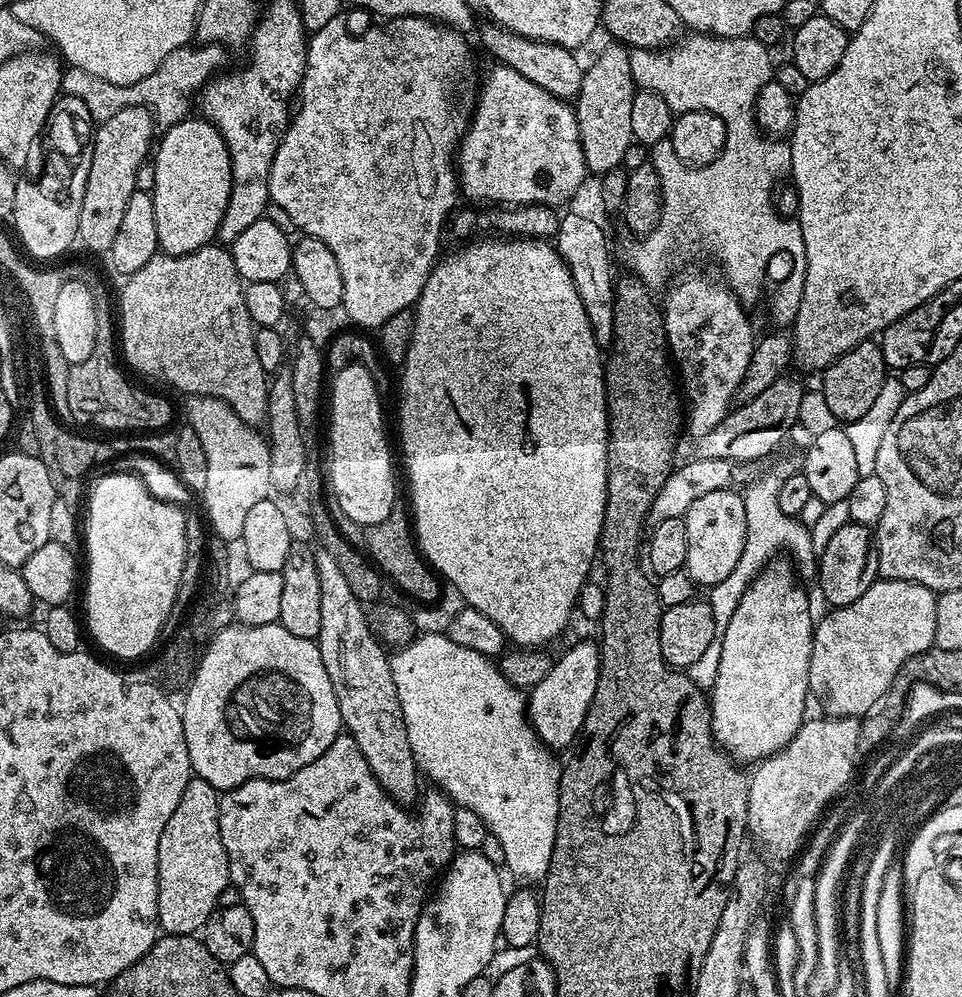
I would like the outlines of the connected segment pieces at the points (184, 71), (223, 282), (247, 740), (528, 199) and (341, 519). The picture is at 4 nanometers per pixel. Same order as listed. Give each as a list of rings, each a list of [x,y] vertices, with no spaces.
[[[201,43],[196,46],[200,48],[192,47],[185,46],[174,50],[174,54],[166,54],[166,62],[162,62],[162,66],[154,70],[154,74],[142,78],[142,82],[118,86],[114,82],[106,82],[106,78],[86,74],[86,70],[69,67],[64,72],[60,86],[63,95],[82,98],[82,102],[86,102],[88,113],[91,114],[93,121],[114,118],[118,110],[138,106],[152,113],[152,123],[157,129],[167,130],[189,115],[188,107],[191,104],[193,107],[200,89],[225,67],[223,64],[228,60],[227,54],[224,53],[227,51],[221,45]]]
[[[213,242],[181,256],[157,254],[150,258],[150,262],[146,262],[146,266],[142,266],[142,270],[127,277],[123,283],[120,316],[118,312],[118,344],[123,359],[124,356],[128,359],[127,367],[144,376],[165,380],[170,387],[188,392],[189,397],[218,398],[226,402],[230,410],[242,418],[242,422],[253,426],[263,425],[267,418],[270,380],[262,370],[262,362],[258,362],[258,350],[254,350],[258,329],[250,318],[250,310],[246,310],[245,281],[240,279],[231,251]]]
[[[236,622],[212,637],[192,676],[180,713],[193,773],[217,790],[227,790],[251,780],[285,780],[302,766],[310,766],[342,732],[338,698],[334,698],[330,674],[322,666],[319,643],[290,634],[278,622],[266,626]]]
[[[502,63],[495,65],[496,69],[488,76],[488,85],[483,85],[482,95],[478,100],[478,107],[473,115],[472,123],[464,134],[458,149],[458,188],[472,200],[485,200],[488,206],[519,206],[521,204],[544,204],[548,208],[556,208],[564,204],[584,184],[584,176],[589,175],[587,164],[583,160],[582,142],[579,141],[578,122],[576,121],[576,109],[567,100],[559,100],[554,94],[542,90],[542,86],[534,86],[530,78],[522,78],[518,70]]]
[[[329,499],[327,505],[330,518],[336,529],[344,535],[344,539],[352,547],[363,552],[387,579],[389,576],[410,599],[417,600],[417,605],[432,606],[437,603],[441,595],[442,580],[430,567],[428,561],[420,555],[420,549],[417,548],[414,539],[414,528],[407,511],[392,512],[390,518],[382,522],[359,524],[354,522],[354,518],[346,518],[346,510],[342,510],[342,506],[338,506],[336,500]]]

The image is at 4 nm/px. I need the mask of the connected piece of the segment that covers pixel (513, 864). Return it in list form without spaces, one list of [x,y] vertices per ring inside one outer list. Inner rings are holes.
[[[426,632],[417,635],[411,642],[403,645],[400,652],[394,656],[394,686],[398,686],[398,702],[402,702],[402,718],[406,718],[406,734],[410,734],[410,750],[414,750],[417,769],[425,777],[433,780],[435,787],[443,792],[453,805],[474,810],[482,822],[486,822],[489,833],[502,842],[502,850],[506,854],[506,868],[520,879],[520,882],[532,882],[528,880],[543,881],[550,866],[550,854],[554,850],[554,838],[558,826],[558,810],[560,809],[560,774],[561,765],[556,765],[553,749],[547,747],[538,738],[528,722],[526,711],[526,696],[501,674],[499,667],[489,657],[478,654],[478,650],[470,650],[466,646],[458,646],[458,642],[452,640],[451,635],[443,632]]]

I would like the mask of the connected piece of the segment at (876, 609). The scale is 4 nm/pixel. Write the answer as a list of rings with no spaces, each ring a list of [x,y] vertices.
[[[877,578],[870,590],[862,594],[862,598],[841,608],[832,608],[821,620],[819,617],[815,621],[808,686],[811,695],[820,699],[827,715],[863,717],[870,710],[870,706],[874,706],[874,702],[878,702],[882,694],[886,694],[902,665],[935,645],[936,598],[937,593],[926,586]]]

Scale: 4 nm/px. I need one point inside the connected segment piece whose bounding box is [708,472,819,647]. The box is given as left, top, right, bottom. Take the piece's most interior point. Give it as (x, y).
(767, 528)

